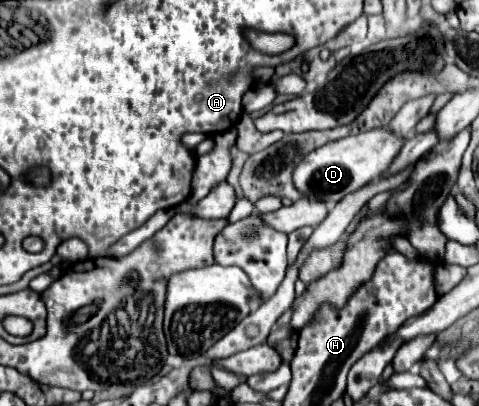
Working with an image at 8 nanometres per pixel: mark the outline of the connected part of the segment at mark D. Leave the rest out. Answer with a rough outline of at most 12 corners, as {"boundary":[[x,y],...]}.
{"boundary":[[372,128],[310,152],[294,172],[328,208],[380,178],[404,138]]}

